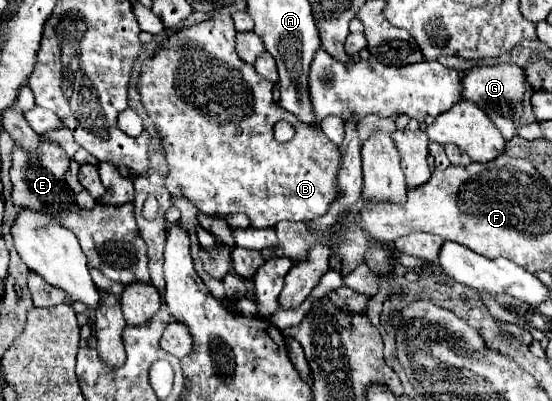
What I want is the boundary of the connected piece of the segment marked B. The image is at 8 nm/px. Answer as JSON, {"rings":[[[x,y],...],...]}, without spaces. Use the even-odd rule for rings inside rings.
{"rings":[[[231,16],[211,18],[211,20],[205,20],[205,22],[193,24],[193,26],[181,28],[177,34],[167,34],[165,38],[161,38],[159,46],[155,48],[155,52],[153,52],[155,56],[143,60],[141,76],[137,80],[137,92],[141,96],[141,102],[143,102],[143,108],[145,108],[147,116],[153,120],[153,124],[157,128],[157,134],[161,136],[161,142],[163,142],[163,156],[167,158],[167,164],[169,164],[165,186],[167,186],[171,196],[185,196],[187,200],[191,200],[205,214],[215,214],[215,212],[219,212],[219,214],[237,214],[237,212],[243,212],[243,214],[249,216],[253,228],[271,228],[277,222],[281,222],[279,218],[295,218],[295,222],[309,222],[313,218],[319,218],[329,210],[331,202],[337,198],[335,176],[337,176],[339,158],[341,158],[339,148],[335,144],[331,144],[331,140],[327,140],[327,136],[323,136],[317,122],[315,124],[303,124],[295,114],[283,110],[273,100],[273,86],[275,84],[269,82],[269,80],[263,80],[251,64],[245,64],[237,56],[237,52],[235,52],[235,34],[237,32],[233,28],[233,18]],[[281,120],[287,120],[295,126],[295,136],[285,144],[281,144],[273,138],[273,126]]]}

